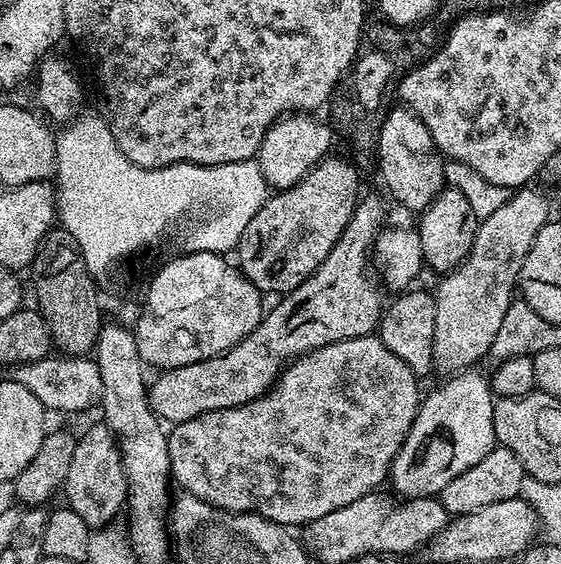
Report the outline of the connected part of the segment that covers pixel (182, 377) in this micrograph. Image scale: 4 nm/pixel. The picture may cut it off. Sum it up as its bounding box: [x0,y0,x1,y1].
[148,195,387,426]

